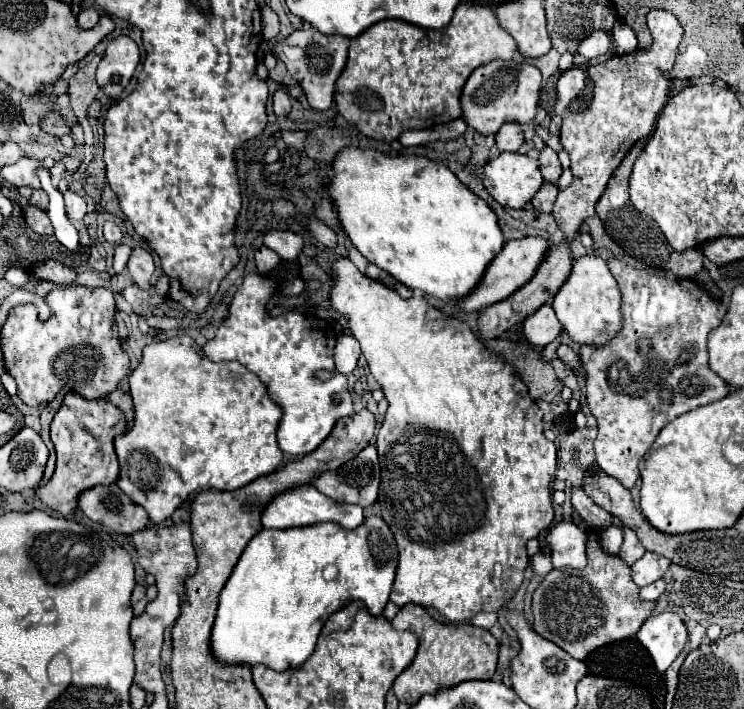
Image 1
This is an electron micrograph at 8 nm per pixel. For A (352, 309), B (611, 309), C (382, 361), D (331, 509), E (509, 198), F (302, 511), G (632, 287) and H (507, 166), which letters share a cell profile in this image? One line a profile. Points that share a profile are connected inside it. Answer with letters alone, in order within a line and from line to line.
A C
B
D F
E H
G

